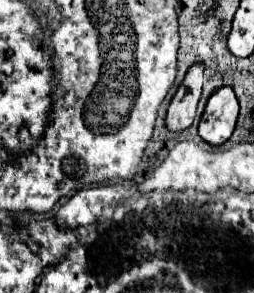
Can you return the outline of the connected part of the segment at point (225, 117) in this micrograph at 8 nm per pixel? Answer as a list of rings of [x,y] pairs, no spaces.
[[[222,86],[210,96],[198,132],[208,144],[220,146],[232,136],[236,118],[238,118],[236,94],[230,86]]]

